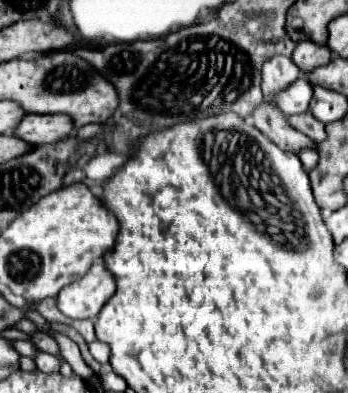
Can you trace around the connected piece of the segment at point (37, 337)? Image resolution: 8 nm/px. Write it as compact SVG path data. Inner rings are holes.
M34 332L34 334L30 334L30 342L32 342L40 352L58 354L58 346L56 346L54 338L48 336L48 334L44 334L44 332Z

